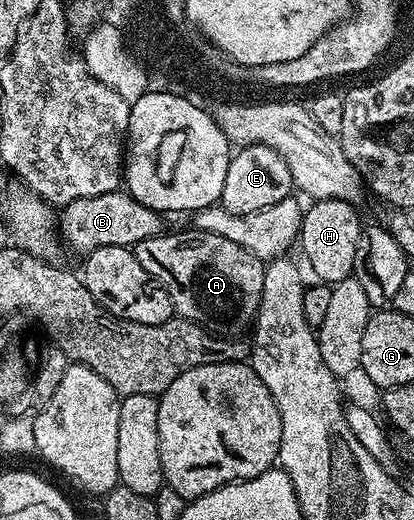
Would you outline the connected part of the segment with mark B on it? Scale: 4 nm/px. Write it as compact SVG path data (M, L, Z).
M128 191L96 194L94 197L78 198L66 204L59 212L59 236L64 247L73 252L88 254L99 246L123 246L132 248L144 240L156 240L166 231L166 217L162 213L143 206Z

